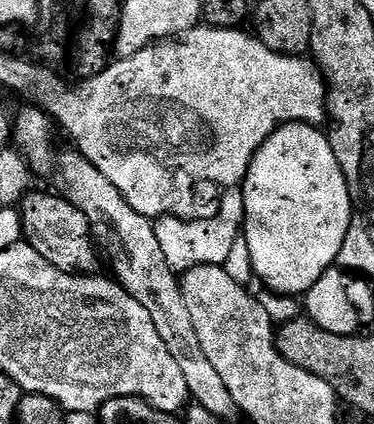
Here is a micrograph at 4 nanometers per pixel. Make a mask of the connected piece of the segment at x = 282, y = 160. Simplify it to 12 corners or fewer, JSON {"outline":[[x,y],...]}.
{"outline":[[278,126],[243,229],[270,293],[306,295],[353,217],[330,137]]}

